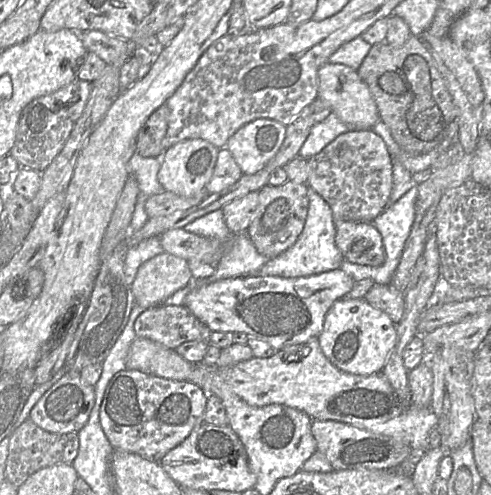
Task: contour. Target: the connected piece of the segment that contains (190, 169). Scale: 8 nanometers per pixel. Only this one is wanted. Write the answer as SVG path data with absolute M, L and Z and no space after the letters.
M202 139L183 140L165 150L161 156L161 167L158 172L158 181L164 191L187 198L204 191L212 177L219 150Z

